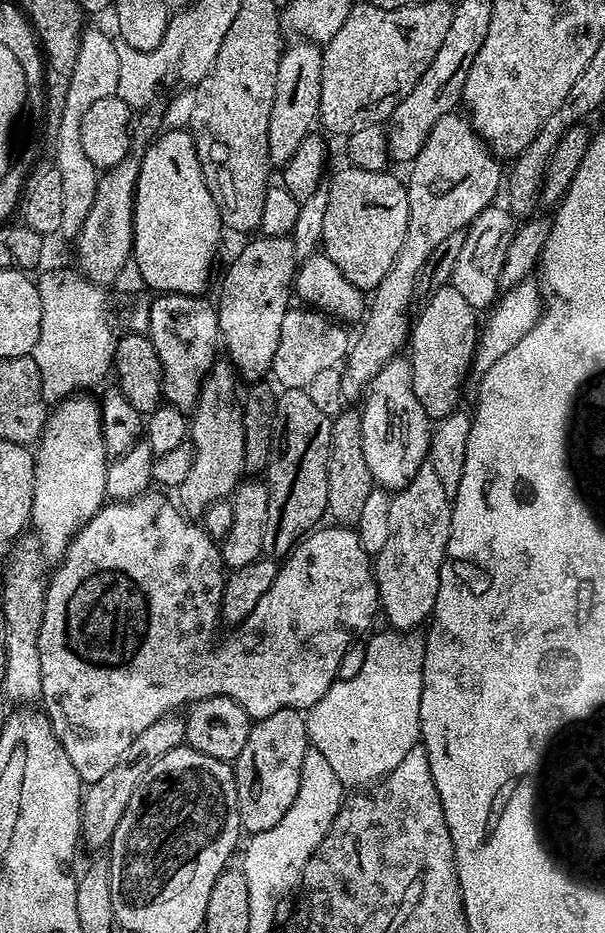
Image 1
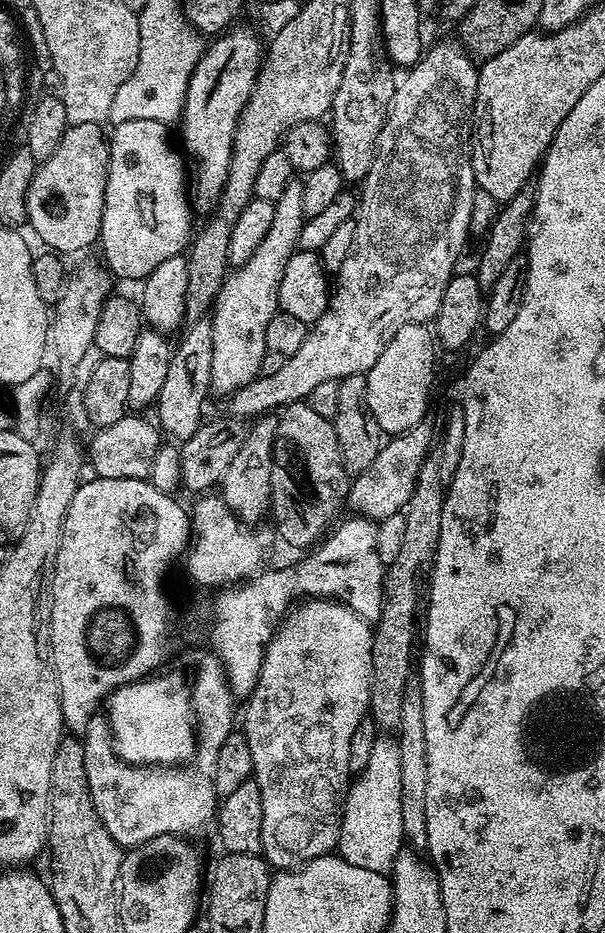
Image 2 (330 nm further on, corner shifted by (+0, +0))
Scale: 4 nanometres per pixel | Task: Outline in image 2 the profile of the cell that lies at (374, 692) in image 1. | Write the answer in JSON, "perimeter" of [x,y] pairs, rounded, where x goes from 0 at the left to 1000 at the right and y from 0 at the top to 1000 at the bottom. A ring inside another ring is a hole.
{"perimeter":[[[623,791],[618,795],[618,802],[612,804],[612,815],[605,817],[605,821],[597,827],[577,839],[572,846],[569,861],[562,872],[562,902],[559,906],[559,916],[572,924],[579,924],[579,928],[598,928],[598,932],[618,932],[636,937],[646,936],[651,924],[661,919],[664,910],[669,908],[668,891],[664,890],[664,821],[658,814],[658,800],[653,792]]]}

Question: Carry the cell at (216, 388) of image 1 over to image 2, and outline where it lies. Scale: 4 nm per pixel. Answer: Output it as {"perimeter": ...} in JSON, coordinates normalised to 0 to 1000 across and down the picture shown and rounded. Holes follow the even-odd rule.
{"perimeter":[[[484,191],[473,195],[466,212],[453,217],[446,247],[420,272],[400,285],[379,290],[369,307],[350,325],[347,342],[354,354],[354,384],[347,387],[349,419],[369,427],[407,414],[430,402],[433,384],[445,377],[440,371],[440,349],[453,341],[463,328],[466,294],[473,294],[473,281],[491,273],[498,249],[506,233],[499,225],[501,192]]]}

